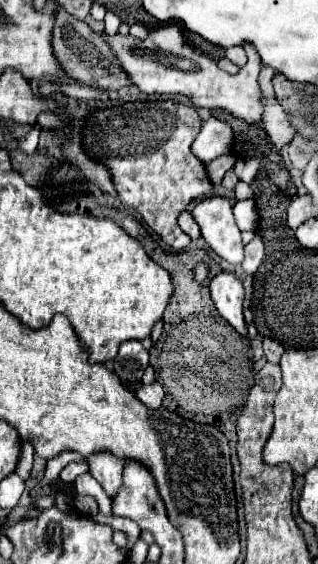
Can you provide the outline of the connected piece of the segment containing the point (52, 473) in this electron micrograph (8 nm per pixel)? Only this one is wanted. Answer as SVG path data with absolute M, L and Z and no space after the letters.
M62 452L60 456L52 458L52 460L46 464L42 482L50 484L54 480L58 480L60 470L62 470L68 462L74 462L74 460L84 460L84 456L80 456L80 454L76 454L76 452Z

